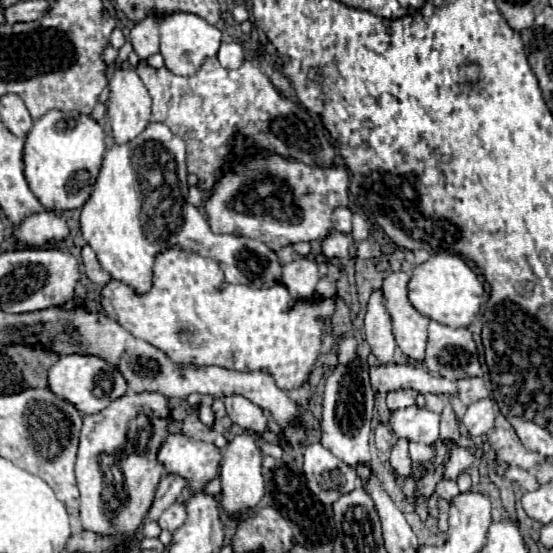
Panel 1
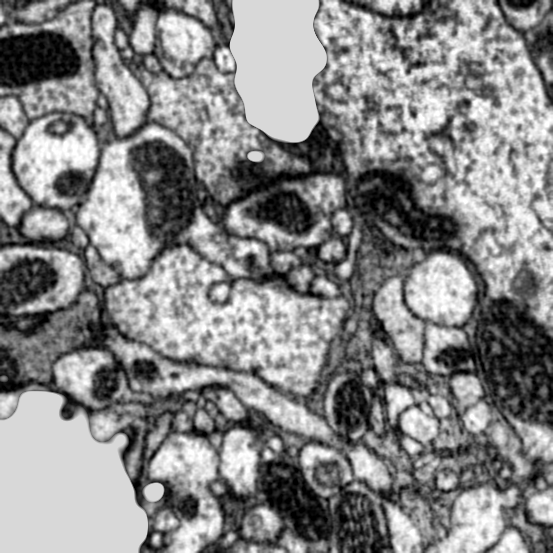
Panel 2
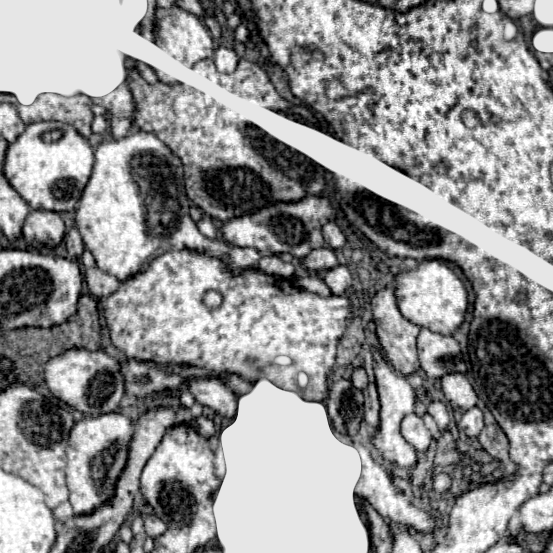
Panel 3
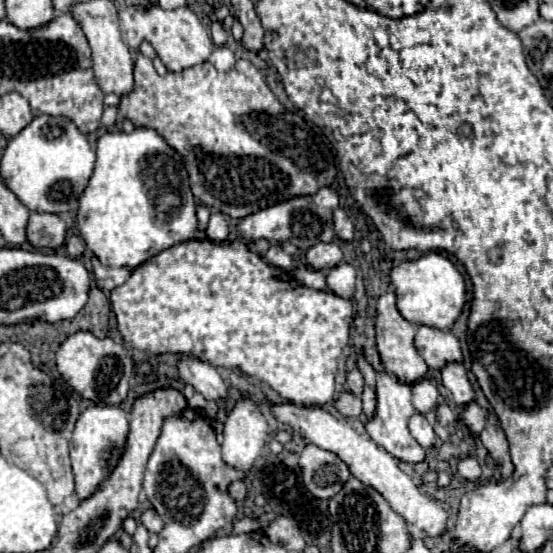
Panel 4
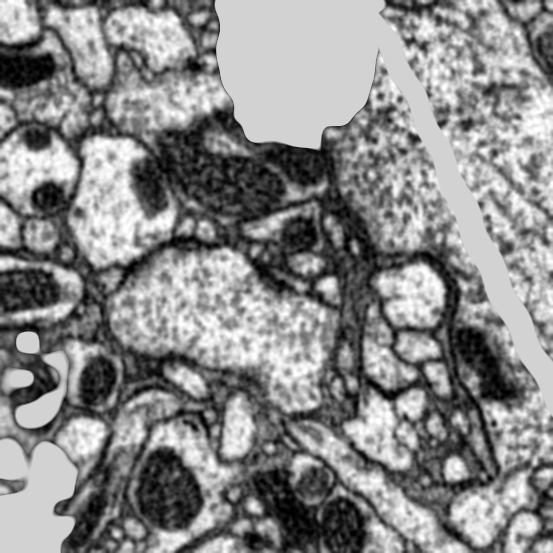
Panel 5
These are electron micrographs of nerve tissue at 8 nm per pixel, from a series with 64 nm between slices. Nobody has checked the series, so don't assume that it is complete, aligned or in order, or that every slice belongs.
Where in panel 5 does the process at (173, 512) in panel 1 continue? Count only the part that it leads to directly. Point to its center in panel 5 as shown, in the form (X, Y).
(134, 528)

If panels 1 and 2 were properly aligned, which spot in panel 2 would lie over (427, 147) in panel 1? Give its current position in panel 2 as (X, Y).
(429, 144)

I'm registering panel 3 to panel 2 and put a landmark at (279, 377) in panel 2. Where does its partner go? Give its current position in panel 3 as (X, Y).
(277, 376)

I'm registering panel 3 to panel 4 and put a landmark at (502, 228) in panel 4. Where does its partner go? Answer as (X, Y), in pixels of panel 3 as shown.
(510, 218)

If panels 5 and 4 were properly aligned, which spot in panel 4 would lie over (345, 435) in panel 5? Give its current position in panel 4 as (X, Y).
(358, 429)

